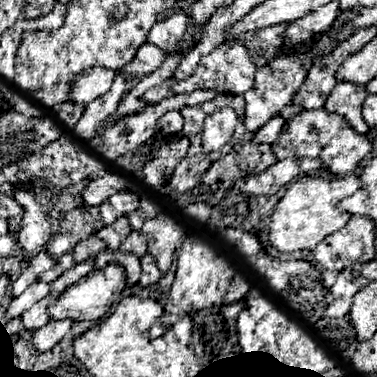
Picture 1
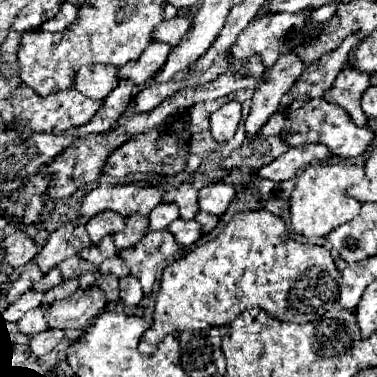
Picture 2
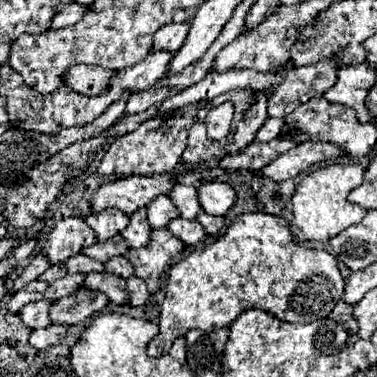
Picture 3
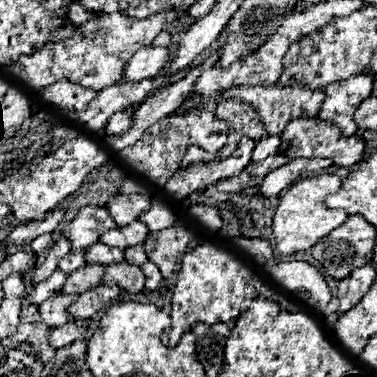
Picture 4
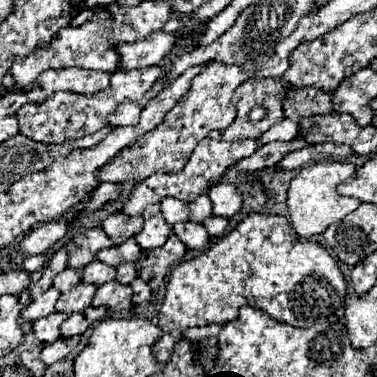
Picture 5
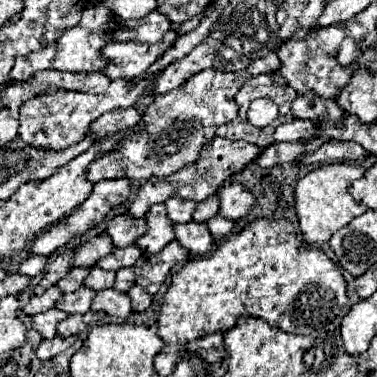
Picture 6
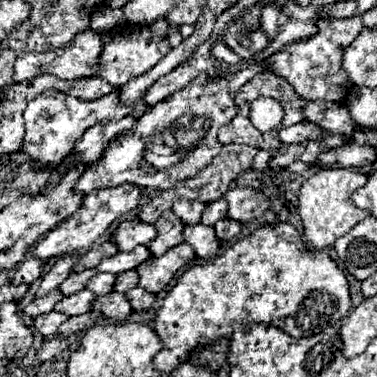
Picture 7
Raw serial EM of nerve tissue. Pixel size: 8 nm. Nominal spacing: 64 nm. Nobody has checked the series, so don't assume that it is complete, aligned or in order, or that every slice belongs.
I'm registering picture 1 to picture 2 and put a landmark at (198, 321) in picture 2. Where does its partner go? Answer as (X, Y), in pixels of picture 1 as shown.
(215, 299)

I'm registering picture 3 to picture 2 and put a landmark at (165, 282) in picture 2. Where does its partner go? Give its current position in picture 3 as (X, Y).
(168, 281)

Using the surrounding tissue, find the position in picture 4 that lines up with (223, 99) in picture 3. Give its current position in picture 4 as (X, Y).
(219, 114)

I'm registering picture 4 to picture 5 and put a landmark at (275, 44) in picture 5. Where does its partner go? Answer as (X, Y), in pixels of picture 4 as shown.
(263, 49)

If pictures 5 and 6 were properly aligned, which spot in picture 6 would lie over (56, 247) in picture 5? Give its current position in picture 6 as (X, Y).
(53, 250)

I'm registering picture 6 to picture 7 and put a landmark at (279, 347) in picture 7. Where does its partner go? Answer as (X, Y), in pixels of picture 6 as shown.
(275, 346)

